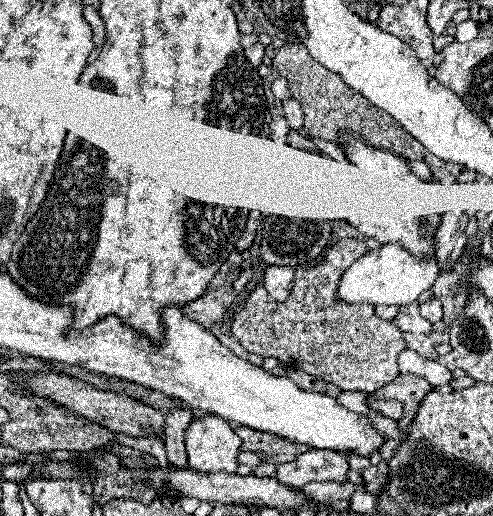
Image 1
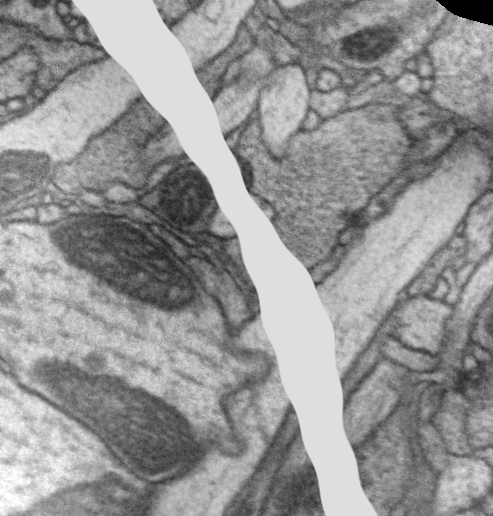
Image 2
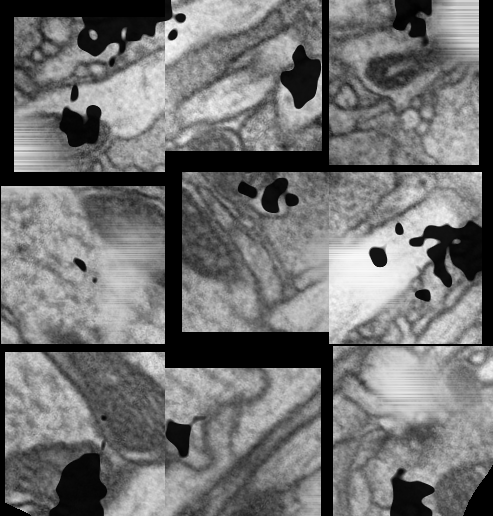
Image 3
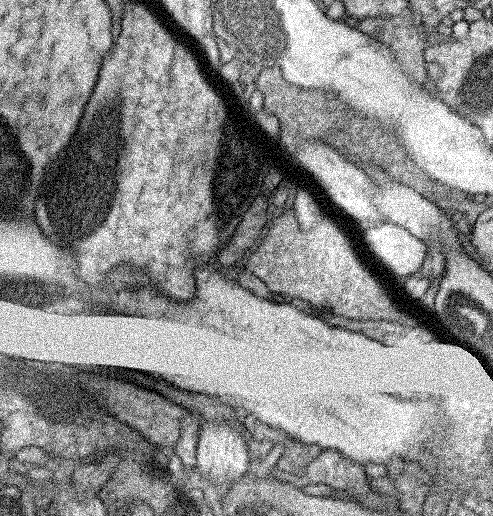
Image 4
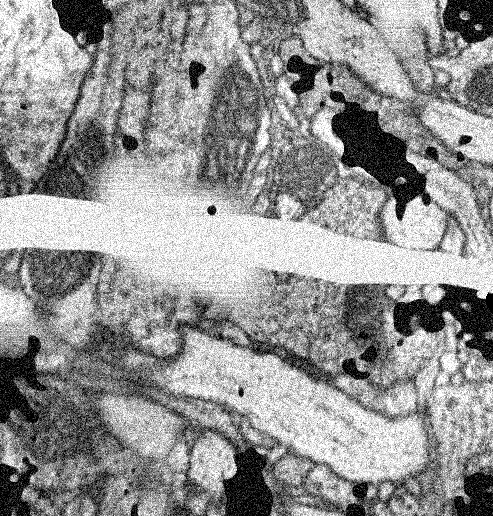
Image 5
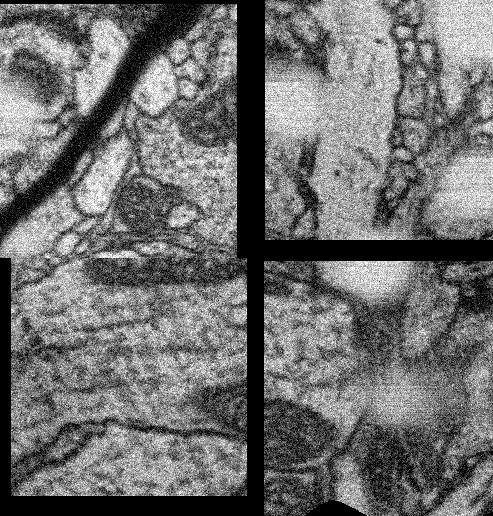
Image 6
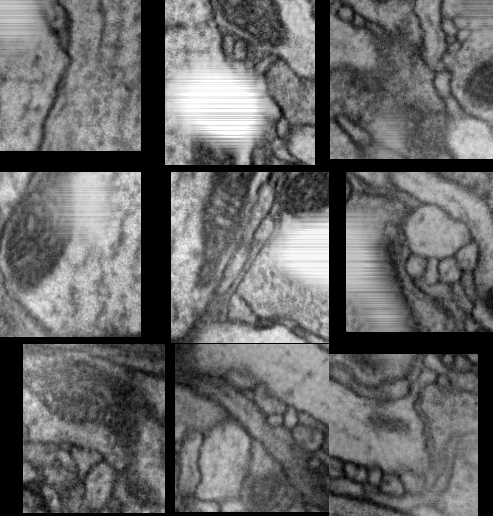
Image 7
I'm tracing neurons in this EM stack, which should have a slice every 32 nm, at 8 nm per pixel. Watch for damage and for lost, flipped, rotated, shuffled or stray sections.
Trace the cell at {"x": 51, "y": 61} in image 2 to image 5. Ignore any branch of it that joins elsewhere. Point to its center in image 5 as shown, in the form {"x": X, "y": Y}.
{"x": 412, "y": 50}

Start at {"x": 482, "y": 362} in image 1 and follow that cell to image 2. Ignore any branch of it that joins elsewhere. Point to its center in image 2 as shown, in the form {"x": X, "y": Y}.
{"x": 411, "y": 4}

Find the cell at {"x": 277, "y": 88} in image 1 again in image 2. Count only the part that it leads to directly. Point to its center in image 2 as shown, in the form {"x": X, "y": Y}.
{"x": 91, "y": 197}

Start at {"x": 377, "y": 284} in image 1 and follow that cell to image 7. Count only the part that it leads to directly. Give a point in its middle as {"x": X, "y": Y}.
{"x": 431, "y": 232}

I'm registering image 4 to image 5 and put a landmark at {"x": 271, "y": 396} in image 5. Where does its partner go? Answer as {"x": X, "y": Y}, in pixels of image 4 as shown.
{"x": 288, "y": 344}

